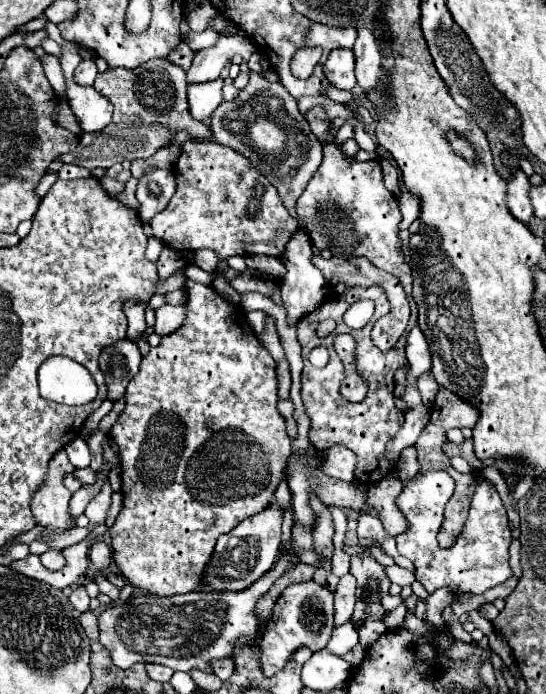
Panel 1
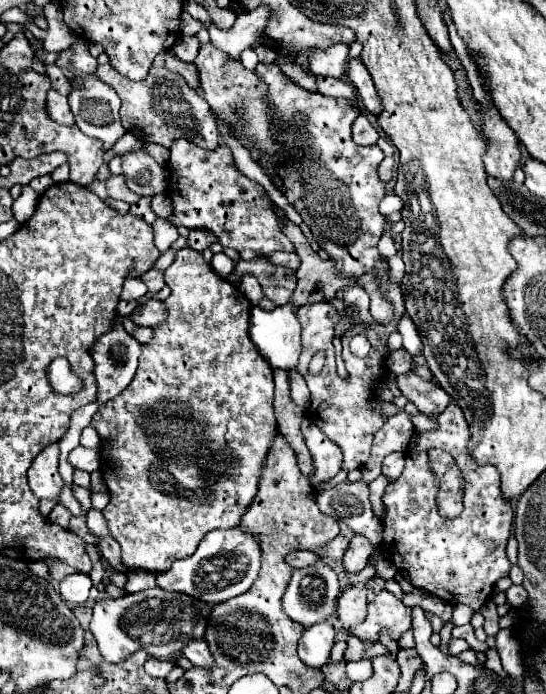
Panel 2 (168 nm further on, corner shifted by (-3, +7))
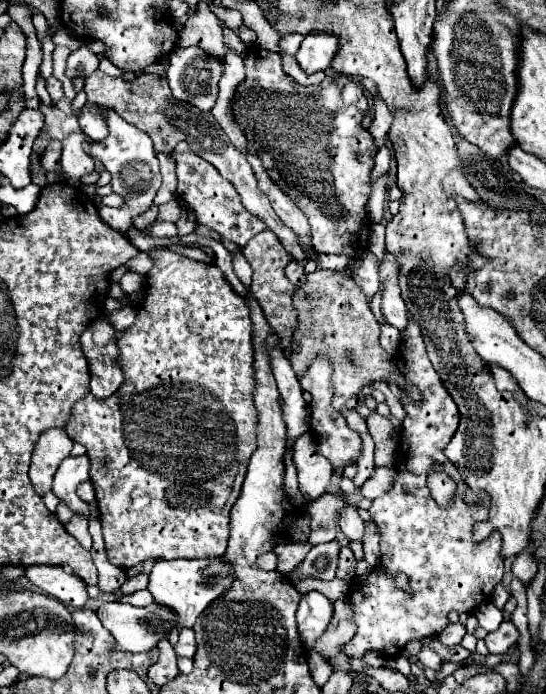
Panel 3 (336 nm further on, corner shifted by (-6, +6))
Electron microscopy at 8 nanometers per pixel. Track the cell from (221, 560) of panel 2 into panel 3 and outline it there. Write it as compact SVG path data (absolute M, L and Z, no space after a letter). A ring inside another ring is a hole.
M220 558L208 560L158 560L150 572L148 590L154 596L154 602L160 606L170 608L176 614L178 628L192 628L200 612L214 600L226 586L230 586L232 574L226 562Z

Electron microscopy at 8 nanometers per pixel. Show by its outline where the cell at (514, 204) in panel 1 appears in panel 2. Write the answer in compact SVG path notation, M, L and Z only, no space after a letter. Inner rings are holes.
M495 107L483 111L483 133L489 137L487 157L483 159L487 173L501 181L513 181L513 173L521 165L519 139Z

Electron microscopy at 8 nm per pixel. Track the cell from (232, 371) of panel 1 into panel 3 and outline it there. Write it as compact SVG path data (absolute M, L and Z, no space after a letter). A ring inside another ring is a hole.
M154 248L148 252L154 266L146 274L144 298L136 304L136 322L116 340L118 346L118 362L124 372L122 386L110 398L96 398L94 394L86 394L70 414L66 422L66 434L72 442L80 442L86 448L86 456L90 458L90 482L96 492L96 504L100 512L102 534L106 542L106 556L118 568L132 568L144 562L146 558L218 558L226 552L228 542L228 524L230 524L230 510L240 496L240 488L244 482L246 466L250 454L254 452L256 442L256 426L258 426L258 412L252 404L254 392L254 372L252 372L252 322L250 310L240 294L232 290L226 282L224 274L208 262L196 262L182 254L170 252L168 248Z

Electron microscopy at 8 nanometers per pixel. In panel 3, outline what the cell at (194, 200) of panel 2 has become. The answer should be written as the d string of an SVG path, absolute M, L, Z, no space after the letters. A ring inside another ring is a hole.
M178 142L178 146L172 150L172 158L176 160L176 176L178 176L178 198L196 214L196 220L218 232L222 238L232 240L240 248L246 246L246 242L262 232L266 226L258 222L258 218L250 216L250 212L242 206L238 192L234 186L230 186L228 180L224 180L214 166L210 166L204 158L194 154L186 142Z

